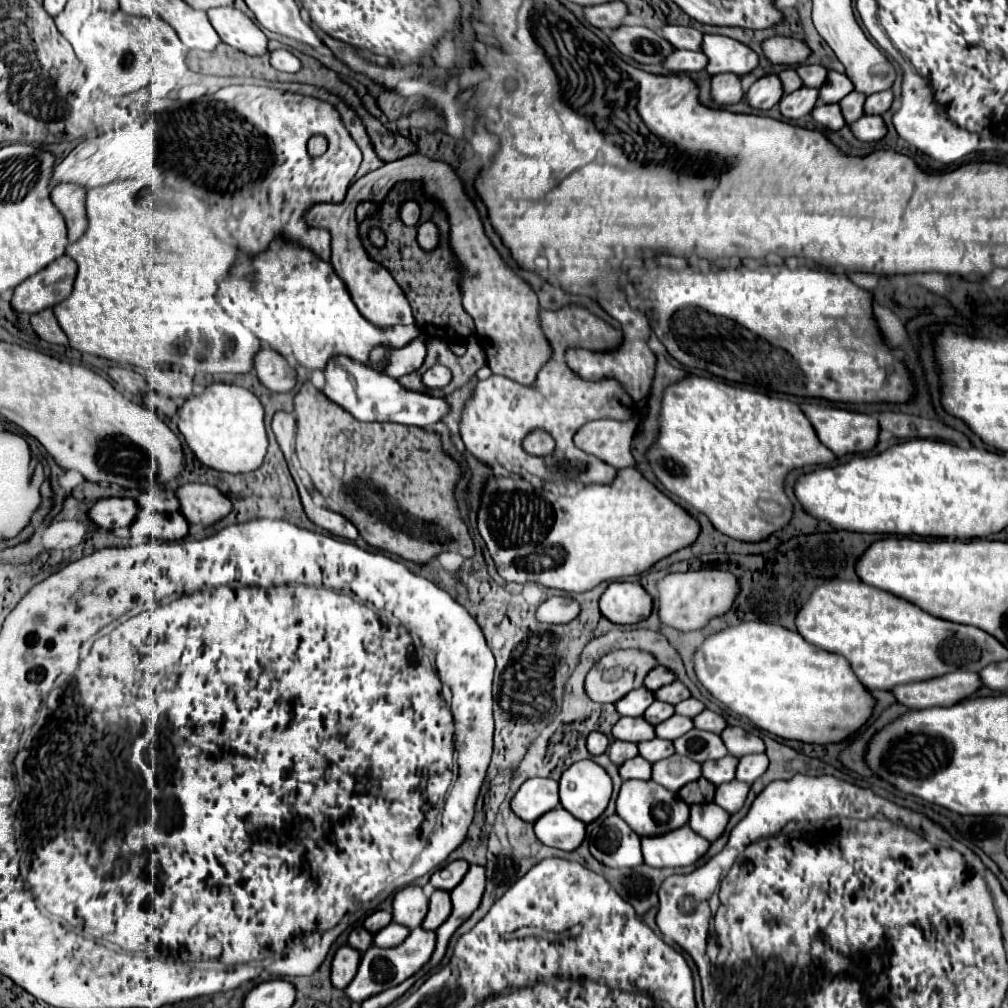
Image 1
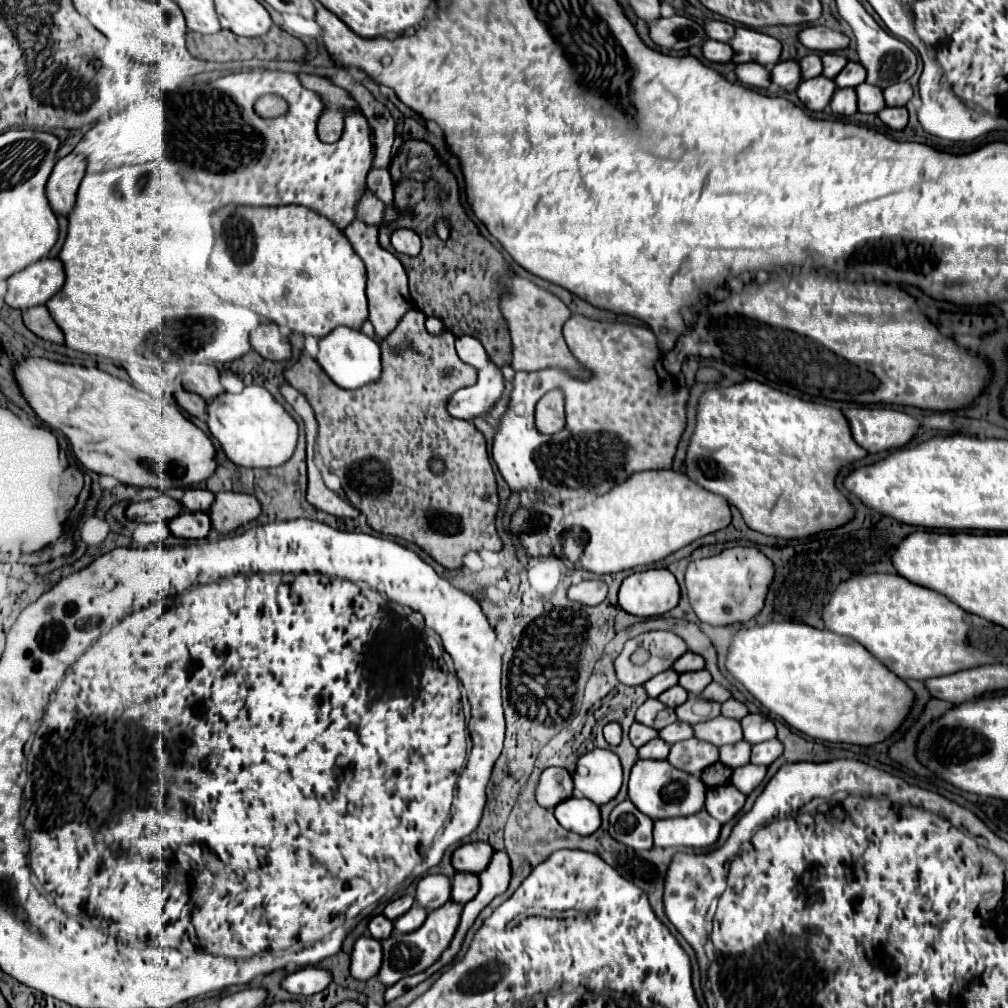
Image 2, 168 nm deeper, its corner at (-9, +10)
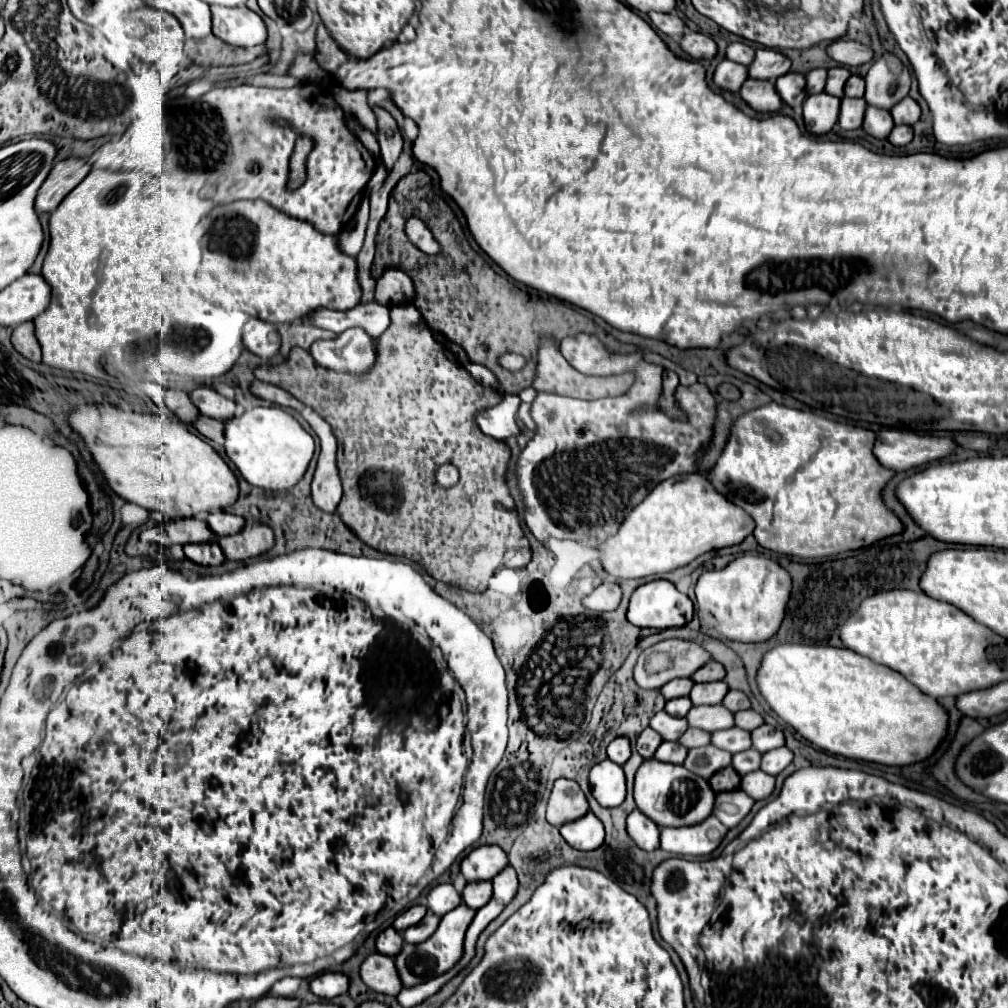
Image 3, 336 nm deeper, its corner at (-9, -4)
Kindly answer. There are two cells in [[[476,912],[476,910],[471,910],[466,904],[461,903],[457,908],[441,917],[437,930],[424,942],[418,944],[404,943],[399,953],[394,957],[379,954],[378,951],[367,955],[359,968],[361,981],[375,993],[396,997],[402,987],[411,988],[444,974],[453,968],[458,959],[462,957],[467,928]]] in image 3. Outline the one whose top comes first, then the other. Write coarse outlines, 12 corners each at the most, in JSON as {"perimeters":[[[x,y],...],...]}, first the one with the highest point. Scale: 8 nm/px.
{"perimeters":[[[466,904],[441,917],[418,944],[393,957],[411,988],[453,968],[476,912]],[[365,957],[359,973],[375,993],[396,997],[403,987],[393,957]]]}

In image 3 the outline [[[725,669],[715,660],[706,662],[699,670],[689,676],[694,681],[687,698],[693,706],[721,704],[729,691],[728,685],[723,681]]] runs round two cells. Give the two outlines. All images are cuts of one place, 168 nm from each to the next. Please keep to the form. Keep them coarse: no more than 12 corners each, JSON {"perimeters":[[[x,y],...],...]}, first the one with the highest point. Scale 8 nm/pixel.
{"perimeters":[[[715,660],[689,676],[694,683],[723,680],[725,669]],[[723,680],[695,683],[687,698],[693,706],[722,703]]]}

